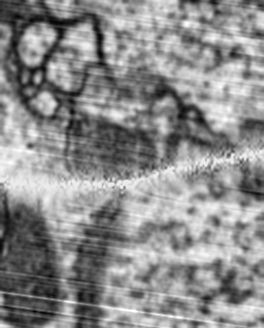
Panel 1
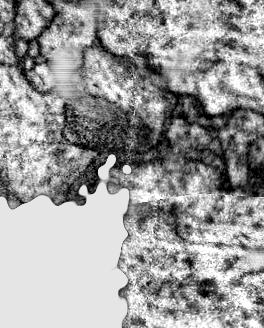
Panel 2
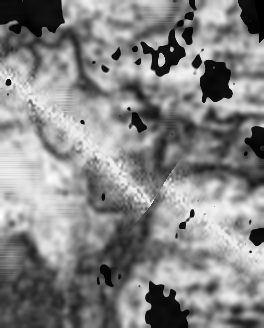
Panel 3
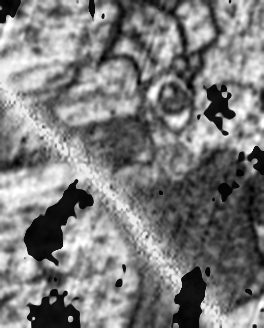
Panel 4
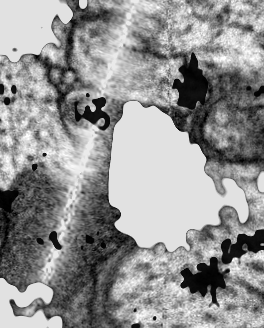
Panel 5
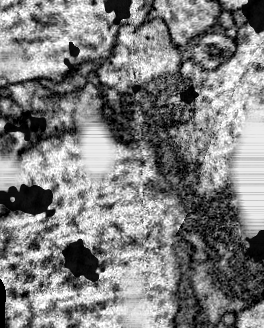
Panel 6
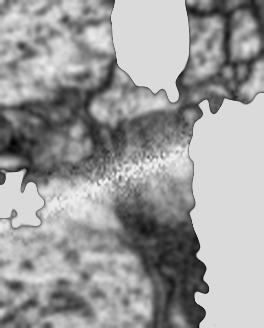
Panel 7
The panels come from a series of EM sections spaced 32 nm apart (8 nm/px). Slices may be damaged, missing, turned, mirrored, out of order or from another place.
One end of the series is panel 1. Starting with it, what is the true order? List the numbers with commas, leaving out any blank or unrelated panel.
1, 2, 3, 6, 7, 5, 4

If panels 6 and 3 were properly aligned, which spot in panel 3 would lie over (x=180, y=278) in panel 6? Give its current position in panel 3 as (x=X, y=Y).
(x=115, y=319)

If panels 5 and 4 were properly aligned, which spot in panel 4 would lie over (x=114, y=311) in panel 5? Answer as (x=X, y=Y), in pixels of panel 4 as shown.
(x=135, y=300)

